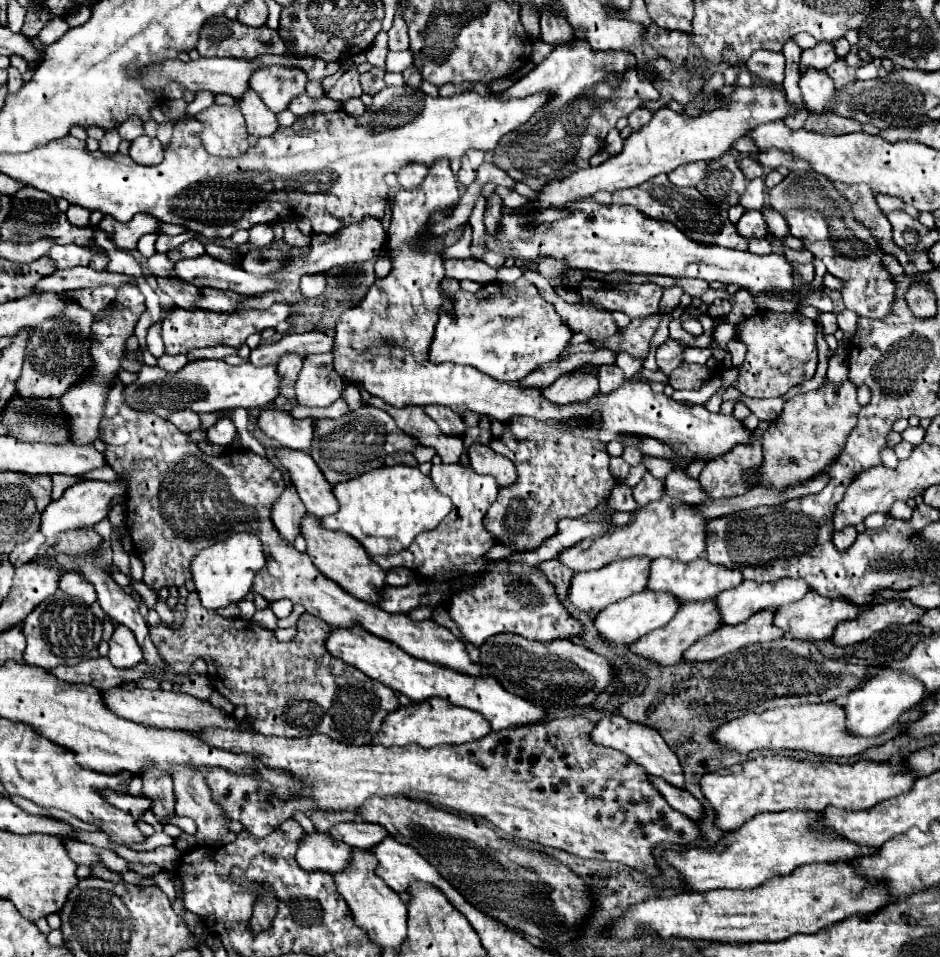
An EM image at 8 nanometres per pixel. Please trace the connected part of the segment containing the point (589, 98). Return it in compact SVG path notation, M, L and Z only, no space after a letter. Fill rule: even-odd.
M584 38L556 46L542 64L502 94L504 98L522 98L538 90L550 90L552 98L530 122L520 126L520 134L506 134L502 138L504 148L500 142L494 150L494 164L516 182L522 180L534 190L550 180L560 180L556 172L564 166L566 176L588 168L590 156L598 152L598 142L606 140L606 134L616 126L618 118L640 108L640 100L656 100L660 96L654 86L660 72L652 64L646 64L642 72L644 76L640 76L640 64L634 54L624 48L596 52Z

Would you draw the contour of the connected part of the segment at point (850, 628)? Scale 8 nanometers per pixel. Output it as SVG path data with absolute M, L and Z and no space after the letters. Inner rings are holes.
M884 600L854 620L838 624L832 642L836 646L852 646L868 640L874 632L883 631L894 624L912 624L924 614L924 608L912 604L910 600Z

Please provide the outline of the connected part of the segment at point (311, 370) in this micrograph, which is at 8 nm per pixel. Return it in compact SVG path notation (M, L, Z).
M310 354L304 360L296 382L296 400L300 406L330 406L342 394L340 374L332 366L332 354Z

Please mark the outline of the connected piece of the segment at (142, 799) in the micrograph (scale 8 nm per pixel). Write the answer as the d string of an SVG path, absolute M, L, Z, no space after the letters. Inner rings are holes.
M106 790L104 796L108 798L110 804L114 804L116 808L140 818L146 810L152 808L152 800L146 796L130 796L130 794L122 794L122 792L114 792L114 790Z

